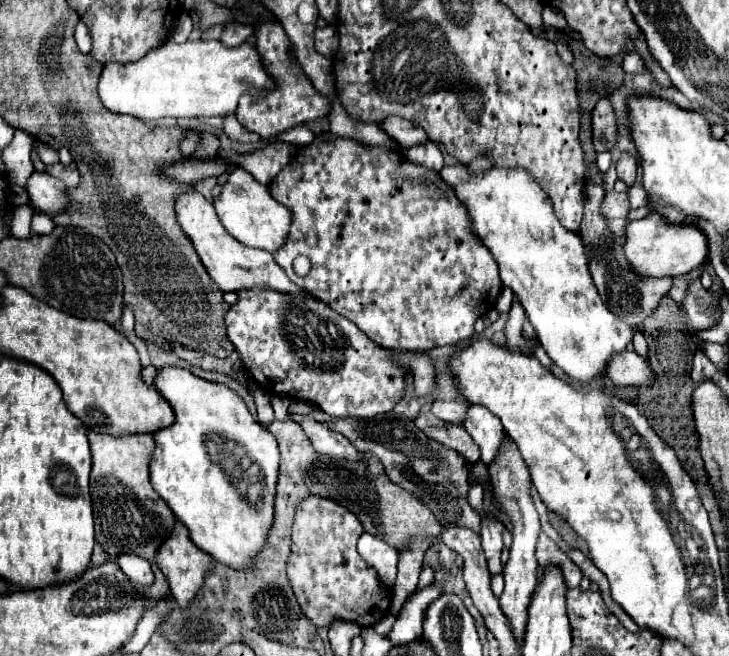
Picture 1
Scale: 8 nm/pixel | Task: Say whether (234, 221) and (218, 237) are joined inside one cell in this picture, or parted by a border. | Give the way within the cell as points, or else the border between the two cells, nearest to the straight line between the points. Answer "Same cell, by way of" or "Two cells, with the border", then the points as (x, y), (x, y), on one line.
Two cells, with the border (213, 202), (216, 214), (218, 214), (218, 218), (222, 222), (222, 226), (228, 231), (228, 234), (231, 234), (238, 242), (246, 246), (262, 250)

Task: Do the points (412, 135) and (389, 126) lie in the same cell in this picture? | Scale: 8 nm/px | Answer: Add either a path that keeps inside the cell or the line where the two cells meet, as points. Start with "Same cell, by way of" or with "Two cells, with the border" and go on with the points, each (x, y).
Same cell, by way of (410, 137)

